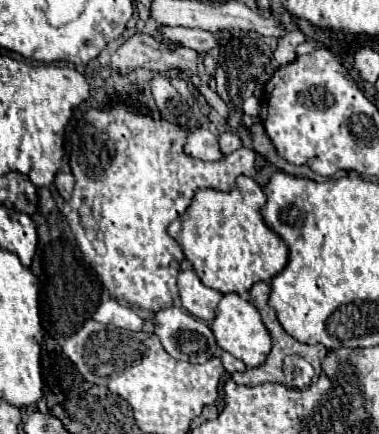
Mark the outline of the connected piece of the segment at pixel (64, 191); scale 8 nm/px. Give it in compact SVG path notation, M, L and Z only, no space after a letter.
M59 172L55 176L55 188L57 188L57 192L61 194L63 200L69 200L71 192L73 192L73 176L67 174L67 172Z

